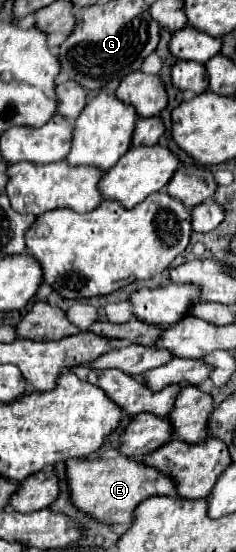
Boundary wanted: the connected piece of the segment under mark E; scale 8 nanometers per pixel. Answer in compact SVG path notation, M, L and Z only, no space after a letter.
M118 456L110 460L68 460L66 478L72 504L86 516L106 524L128 524L134 514L134 506L150 496L172 496L174 482L168 476L144 466L138 460Z

